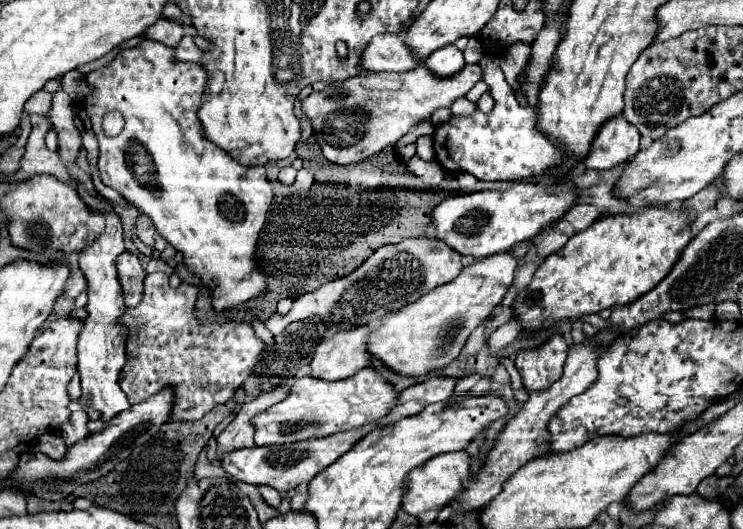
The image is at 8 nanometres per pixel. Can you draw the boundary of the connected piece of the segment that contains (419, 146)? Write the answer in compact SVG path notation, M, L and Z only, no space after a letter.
M418 139L416 141L416 153L420 155L420 159L424 161L436 161L436 153L432 149L432 139Z

